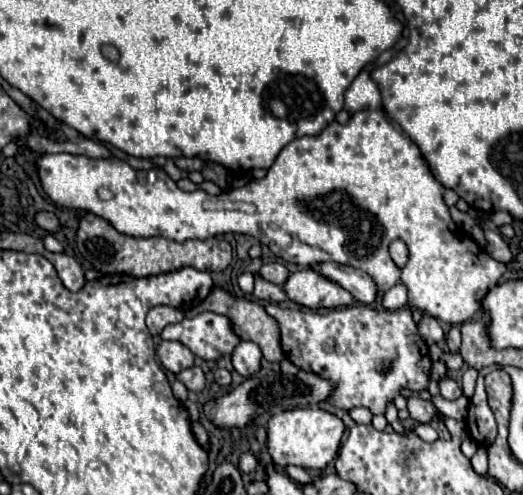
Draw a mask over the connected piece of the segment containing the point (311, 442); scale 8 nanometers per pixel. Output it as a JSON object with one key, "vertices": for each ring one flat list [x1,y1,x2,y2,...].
{"vertices":[[292,409,278,415,272,415,268,421,268,451,272,461,278,467,298,465,312,471,322,471,328,463,332,463,338,455,344,423,322,409]]}

